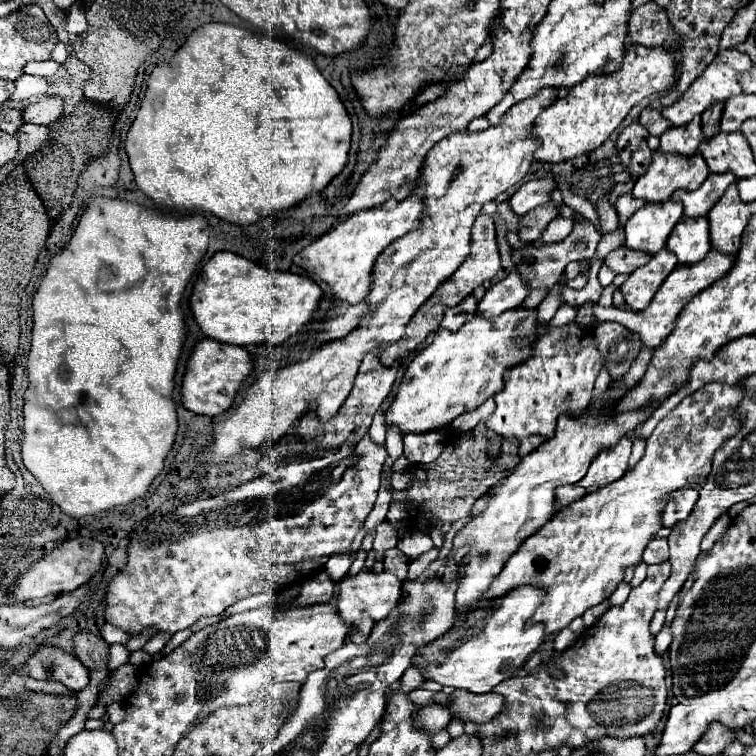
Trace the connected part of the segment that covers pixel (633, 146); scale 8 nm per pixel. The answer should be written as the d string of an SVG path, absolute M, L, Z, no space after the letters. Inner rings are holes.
M632 123L618 137L618 143L616 143L616 147L620 147L618 157L626 165L632 177L640 177L652 161L652 151L648 149L646 139L648 139L648 133L640 123Z

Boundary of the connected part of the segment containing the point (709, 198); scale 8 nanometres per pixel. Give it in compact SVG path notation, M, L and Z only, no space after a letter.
M710 173L702 187L698 187L696 191L690 191L690 193L676 193L674 197L678 201L682 201L684 215L688 215L688 217L702 217L716 205L716 201L722 197L722 193L734 181L736 181L734 173L720 173L720 175Z

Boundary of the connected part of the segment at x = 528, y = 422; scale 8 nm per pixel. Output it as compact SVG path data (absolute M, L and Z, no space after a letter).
M576 323L546 329L542 337L538 337L538 345L534 345L534 357L506 373L504 389L494 397L496 411L486 421L486 427L506 439L524 439L528 435L550 439L560 413L582 413L588 407L600 367L602 357L592 329Z

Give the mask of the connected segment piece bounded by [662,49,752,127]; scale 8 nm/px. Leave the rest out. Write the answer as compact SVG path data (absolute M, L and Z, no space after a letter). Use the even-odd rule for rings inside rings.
M726 49L726 51L720 51L718 57L708 65L708 69L690 85L690 89L670 107L664 107L662 109L662 117L666 117L670 121L670 125L684 125L686 121L694 119L696 115L700 115L702 111L706 111L710 105L718 103L718 101L726 101L728 97L734 97L734 95L740 95L742 93L742 87L736 79L736 75L740 71L748 71L752 67L752 61L746 53L740 53L738 49Z

